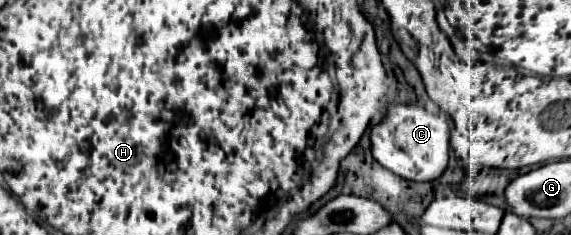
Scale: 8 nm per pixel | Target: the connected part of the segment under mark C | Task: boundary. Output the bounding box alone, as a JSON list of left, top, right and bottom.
[372,105,448,181]

